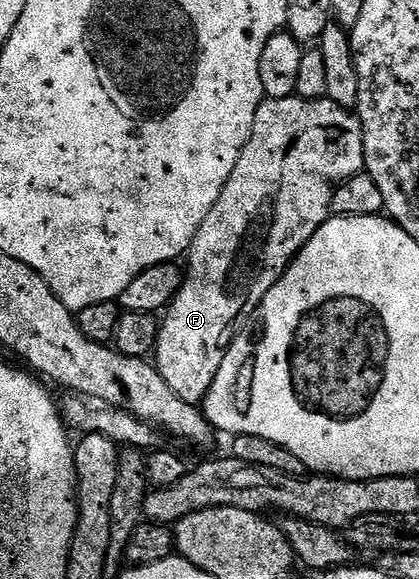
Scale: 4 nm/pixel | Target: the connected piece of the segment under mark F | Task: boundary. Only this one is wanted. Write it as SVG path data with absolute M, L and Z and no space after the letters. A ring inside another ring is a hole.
M298 95L285 99L265 99L260 103L257 115L253 119L251 137L245 143L245 147L241 151L241 159L237 159L237 167L233 167L233 175L229 175L217 203L213 203L213 211L209 211L209 215L205 215L205 223L201 223L201 227L193 239L189 256L186 258L186 261L188 261L187 265L185 264L183 286L175 300L167 306L165 310L167 318L164 316L159 326L159 342L155 344L153 364L158 369L161 379L165 379L165 383L169 383L171 390L175 394L181 395L181 399L185 399L190 405L198 406L202 406L203 402L207 400L209 391L213 387L213 379L217 379L217 371L221 371L221 363L225 359L227 348L231 346L232 341L237 336L237 330L240 328L238 325L247 316L248 320L256 312L257 306L263 302L265 295L269 295L271 288L279 282L281 275L287 270L287 266L295 260L299 250L332 216L331 204L333 203L335 189L342 181L347 181L350 177L356 177L359 173L364 172L364 159L363 125L352 110L326 99L310 101Z

